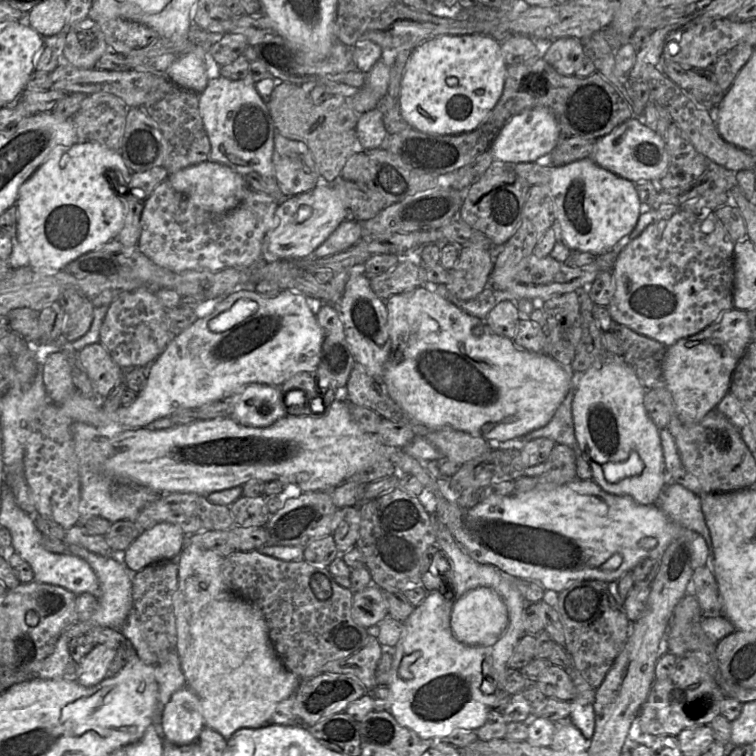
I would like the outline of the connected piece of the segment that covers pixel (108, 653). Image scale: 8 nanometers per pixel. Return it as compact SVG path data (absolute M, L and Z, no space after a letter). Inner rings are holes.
M97 644L78 664L76 681L92 687L108 676L109 667L116 656L117 650L105 644Z

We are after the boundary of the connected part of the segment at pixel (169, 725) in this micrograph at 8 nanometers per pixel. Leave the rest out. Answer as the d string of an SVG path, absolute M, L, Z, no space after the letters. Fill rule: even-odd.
M188 686L176 691L163 708L165 738L174 744L194 742L205 726L200 699Z

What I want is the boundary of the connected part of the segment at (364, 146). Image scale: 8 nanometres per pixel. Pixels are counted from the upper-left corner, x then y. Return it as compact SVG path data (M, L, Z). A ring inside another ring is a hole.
M374 108L359 114L356 135L358 148L363 151L384 147L388 133L384 126L382 113Z

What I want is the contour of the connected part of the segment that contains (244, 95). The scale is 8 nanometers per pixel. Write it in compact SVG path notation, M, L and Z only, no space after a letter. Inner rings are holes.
M213 77L198 95L199 113L207 133L211 151L209 160L228 166L245 177L256 172L274 178L272 155L275 129L270 112L250 80L232 81Z

